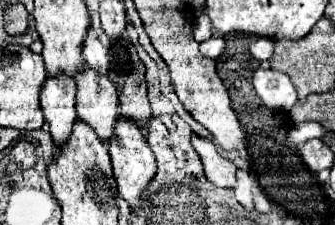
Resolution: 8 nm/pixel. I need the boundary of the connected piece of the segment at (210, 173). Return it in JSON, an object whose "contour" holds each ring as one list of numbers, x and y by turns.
{"contour":[[193,134,191,138,191,144,193,148,197,150,197,154,201,156,203,160,203,166,205,166,205,176,211,184,215,186,223,186,223,188,229,188,233,190,235,186,235,172,237,172,237,166,227,160,225,156,221,156,215,148,215,144,207,138,201,138,197,134]]}

